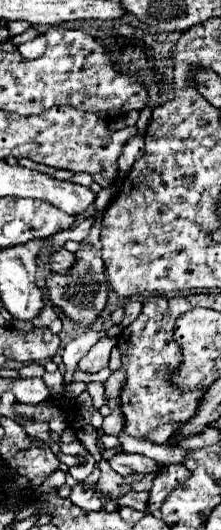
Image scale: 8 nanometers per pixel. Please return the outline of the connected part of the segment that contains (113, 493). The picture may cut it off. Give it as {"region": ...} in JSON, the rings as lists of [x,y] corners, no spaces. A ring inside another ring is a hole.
{"region":[[[102,460],[100,478],[94,484],[94,490],[106,496],[106,504],[104,504],[106,512],[118,512],[120,510],[118,498],[122,498],[128,492],[150,492],[154,478],[156,478],[154,472],[142,476],[120,476],[110,468],[106,460]]]}

